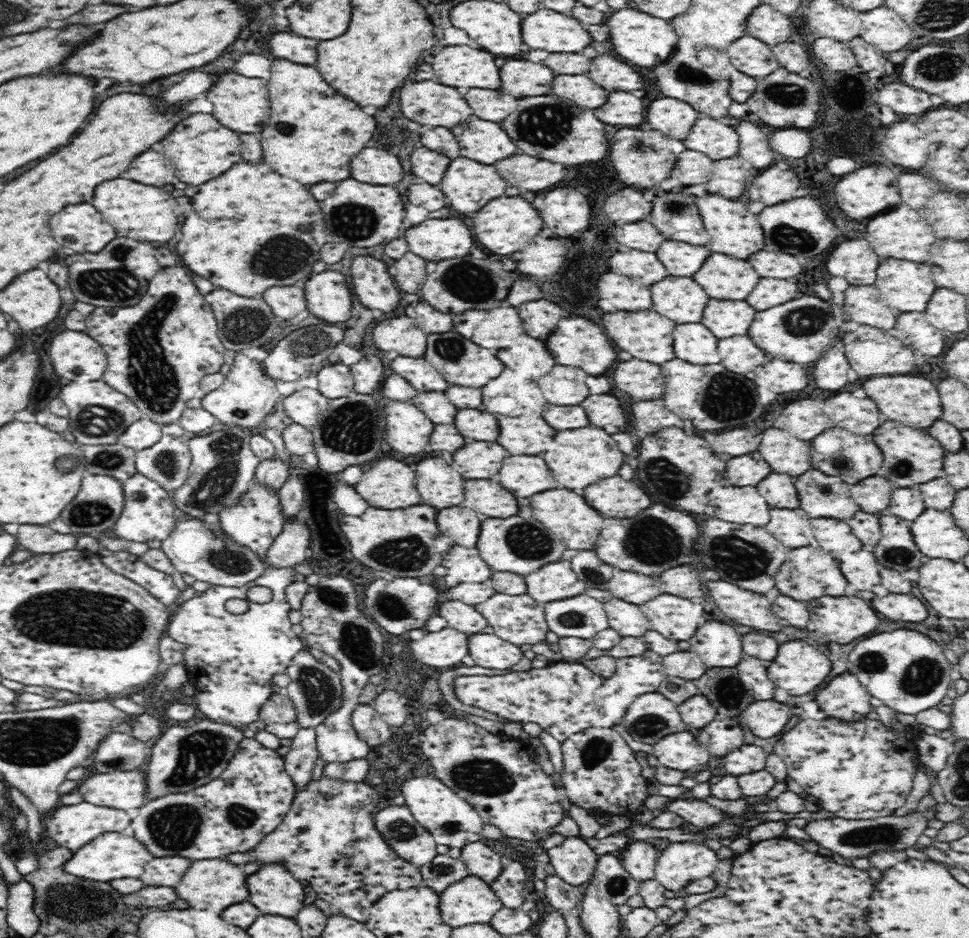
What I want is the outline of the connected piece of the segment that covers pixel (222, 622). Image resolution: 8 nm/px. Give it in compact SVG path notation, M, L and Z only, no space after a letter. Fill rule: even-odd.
M265 567L264 574L244 587L212 585L201 596L194 596L173 610L165 634L174 641L185 644L182 653L184 667L188 671L189 682L198 692L195 695L197 709L204 715L204 719L228 723L240 728L248 726L251 722L260 721L260 708L274 694L274 676L285 673L294 656L306 646L304 640L291 629L293 624L288 619L288 611L291 607L284 595L284 588L297 578L298 573L292 567L279 569ZM250 586L266 586L272 589L272 600L266 604L249 603L247 610L241 614L230 613L225 609L224 604L230 598L246 600L246 592Z

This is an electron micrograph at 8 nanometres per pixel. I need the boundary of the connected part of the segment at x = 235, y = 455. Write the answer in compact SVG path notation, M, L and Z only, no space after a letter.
M235 425L228 430L196 434L191 438L187 444L193 456L190 474L184 484L174 490L171 496L174 506L194 519L202 519L205 514L219 514L223 508L235 505L248 492L261 462L252 452L250 437L247 430Z

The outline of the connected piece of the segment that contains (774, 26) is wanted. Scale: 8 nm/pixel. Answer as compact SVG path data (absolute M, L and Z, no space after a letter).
M758 4L748 16L746 33L774 46L792 34L792 22L769 4Z

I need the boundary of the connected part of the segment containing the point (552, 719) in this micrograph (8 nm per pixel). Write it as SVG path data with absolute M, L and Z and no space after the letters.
M646 650L638 656L617 660L612 678L605 680L593 674L581 662L555 661L543 668L510 672L502 676L458 676L454 694L464 706L492 713L506 721L535 722L560 743L588 728L614 728L624 720L632 702L642 694L657 692L667 676L663 657Z

